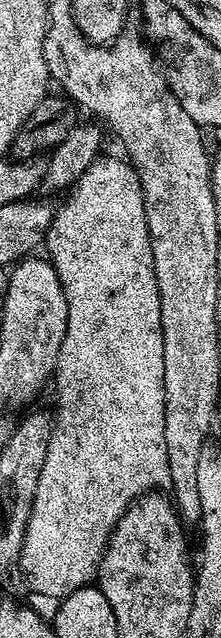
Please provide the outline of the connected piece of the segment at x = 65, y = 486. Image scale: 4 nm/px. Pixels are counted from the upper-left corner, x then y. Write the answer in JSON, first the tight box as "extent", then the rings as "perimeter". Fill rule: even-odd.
{"extent":[18,153,172,601],"perimeter":[[[107,153],[101,154],[94,162],[86,169],[86,173],[82,173],[80,178],[76,180],[74,186],[67,192],[65,201],[61,207],[55,210],[52,216],[52,224],[46,236],[46,252],[47,258],[50,260],[53,269],[58,273],[58,277],[62,281],[62,289],[66,293],[66,301],[68,302],[68,316],[66,317],[66,337],[62,337],[62,349],[58,353],[58,361],[56,362],[56,373],[54,383],[60,386],[60,412],[55,412],[54,422],[52,424],[52,436],[50,437],[50,445],[46,453],[46,465],[42,465],[42,477],[38,477],[38,493],[34,493],[34,505],[30,513],[30,521],[26,525],[26,533],[24,534],[24,544],[20,550],[20,558],[18,560],[18,571],[24,574],[24,579],[28,582],[28,587],[36,595],[45,595],[48,599],[59,601],[66,598],[70,593],[74,593],[79,587],[89,586],[97,578],[100,570],[100,558],[104,556],[104,552],[108,546],[108,536],[112,534],[112,528],[116,526],[124,515],[124,511],[134,500],[140,495],[143,495],[153,489],[164,489],[172,482],[170,475],[170,457],[168,456],[168,445],[166,443],[166,405],[164,404],[164,350],[162,349],[162,313],[160,312],[160,298],[158,297],[158,285],[154,277],[154,261],[152,260],[152,242],[148,236],[148,226],[146,225],[146,209],[144,208],[144,194],[140,188],[140,179],[132,169],[131,162],[125,161],[123,158],[111,159]]]}

